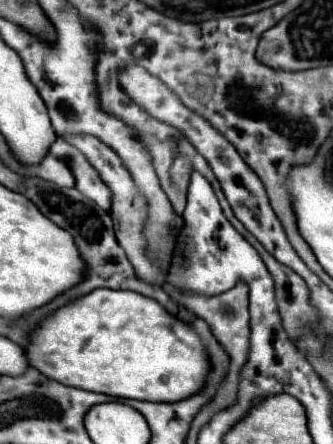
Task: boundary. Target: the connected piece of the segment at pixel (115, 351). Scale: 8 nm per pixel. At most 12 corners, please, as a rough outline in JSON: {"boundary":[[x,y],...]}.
{"boundary":[[96,290],[48,314],[30,368],[114,398],[178,402],[202,340],[156,300]]}

